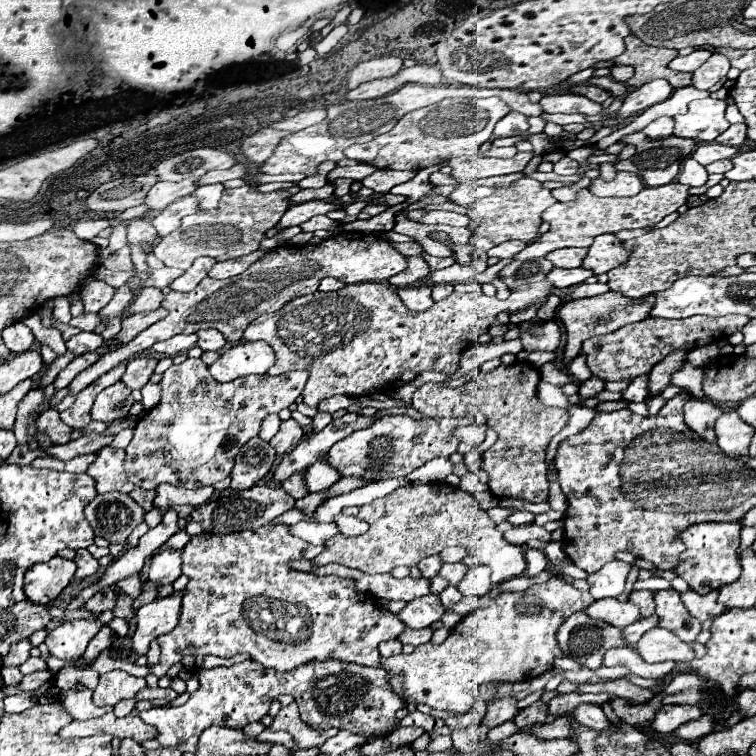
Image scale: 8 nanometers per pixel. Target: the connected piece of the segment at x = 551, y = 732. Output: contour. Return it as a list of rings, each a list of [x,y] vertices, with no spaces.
[[[563,716],[563,718],[555,718],[553,722],[549,724],[543,724],[543,726],[535,726],[535,728],[525,728],[525,732],[531,732],[539,738],[545,738],[545,740],[551,740],[551,738],[565,738],[569,736],[569,722],[573,718],[571,716]]]

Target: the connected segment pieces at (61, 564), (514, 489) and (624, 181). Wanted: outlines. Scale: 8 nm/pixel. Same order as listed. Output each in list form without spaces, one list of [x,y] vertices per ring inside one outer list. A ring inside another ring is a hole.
[[[55,556],[45,564],[31,566],[25,574],[27,600],[31,600],[33,604],[49,604],[73,580],[75,570],[75,562],[61,556]]]
[[[513,362],[501,364],[499,368],[479,373],[478,380],[471,380],[459,388],[447,388],[443,384],[425,384],[415,392],[413,408],[423,416],[467,416],[467,406],[474,404],[487,416],[487,426],[497,432],[497,442],[483,454],[481,468],[489,476],[489,490],[497,498],[525,498],[531,502],[545,502],[549,496],[549,482],[547,482],[547,464],[545,464],[545,448],[549,440],[567,424],[567,410],[561,408],[547,408],[537,400],[537,384],[539,384],[539,370],[535,370],[529,362]]]
[[[617,172],[615,180],[611,182],[603,182],[603,180],[593,180],[589,190],[595,196],[611,196],[611,198],[629,198],[639,194],[645,188],[645,184],[641,182],[641,178],[637,174],[631,172]]]

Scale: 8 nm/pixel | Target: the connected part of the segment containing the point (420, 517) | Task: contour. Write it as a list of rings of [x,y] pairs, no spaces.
[[[443,482],[409,484],[397,488],[393,494],[373,500],[371,504],[345,508],[343,512],[371,524],[369,532],[349,538],[343,534],[329,538],[323,546],[323,554],[311,560],[313,568],[337,562],[367,574],[381,574],[391,572],[395,566],[417,566],[419,560],[437,554],[447,546],[465,546],[469,554],[477,556],[481,564],[491,568],[493,584],[501,584],[505,580],[521,576],[527,568],[523,548],[509,544],[503,538],[503,532],[495,528],[495,522],[483,508],[479,508],[473,496]]]

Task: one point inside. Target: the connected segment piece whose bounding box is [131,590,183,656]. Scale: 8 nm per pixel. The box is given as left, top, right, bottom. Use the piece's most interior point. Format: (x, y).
(159, 617)

